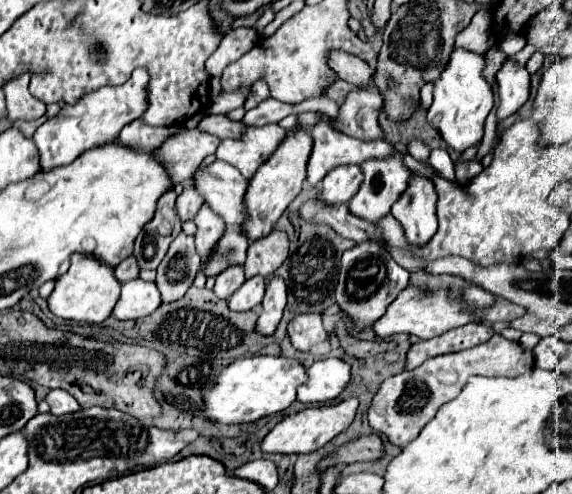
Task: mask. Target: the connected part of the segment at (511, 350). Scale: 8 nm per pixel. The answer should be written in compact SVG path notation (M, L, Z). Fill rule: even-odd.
M494 334L488 342L478 344L474 348L444 354L426 360L422 366L414 370L404 370L388 380L384 380L372 398L368 408L368 424L376 434L382 434L394 446L404 448L412 442L418 432L434 418L438 408L460 394L470 376L520 376L528 372L524 348L518 342L506 340L500 334Z

